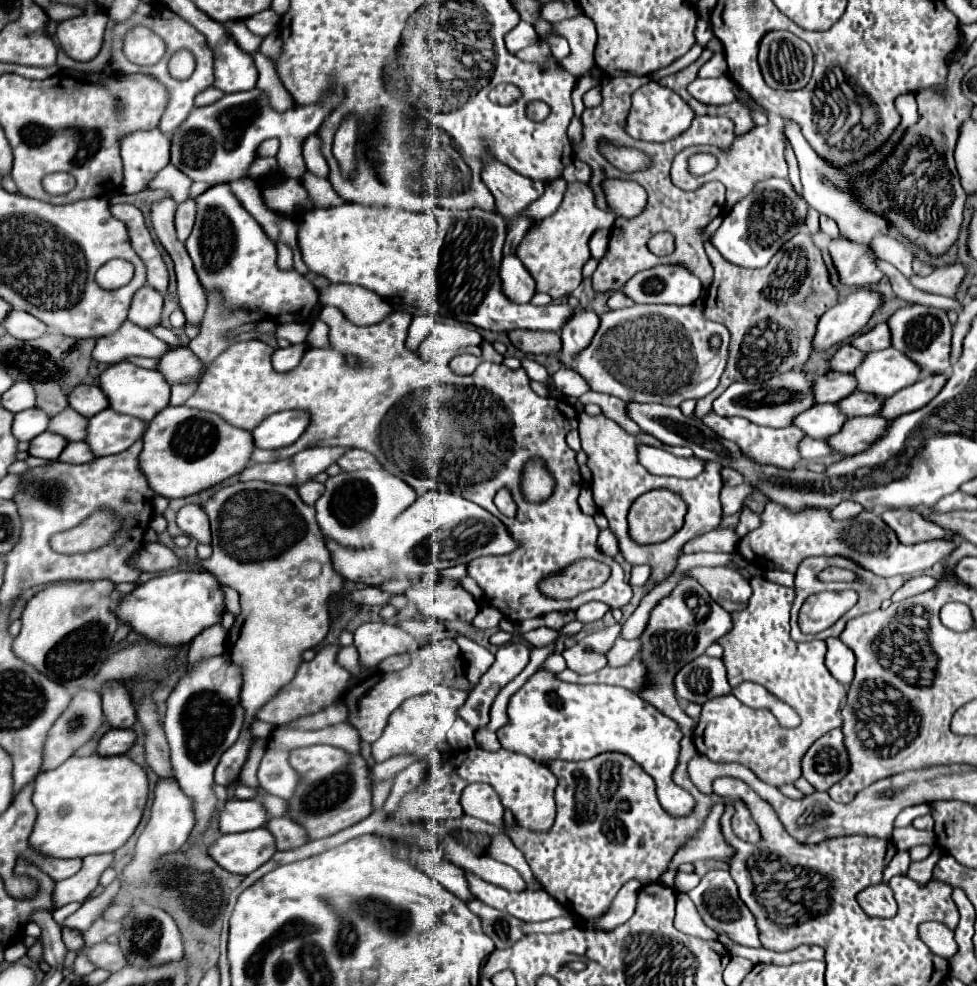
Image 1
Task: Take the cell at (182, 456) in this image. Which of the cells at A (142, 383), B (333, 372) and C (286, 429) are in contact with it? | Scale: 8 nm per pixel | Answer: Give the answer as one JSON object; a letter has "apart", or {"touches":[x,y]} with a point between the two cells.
{"A":{"touches":[158,412]},"B":{"touches":[219,416]},"C":{"touches":[253,439]}}

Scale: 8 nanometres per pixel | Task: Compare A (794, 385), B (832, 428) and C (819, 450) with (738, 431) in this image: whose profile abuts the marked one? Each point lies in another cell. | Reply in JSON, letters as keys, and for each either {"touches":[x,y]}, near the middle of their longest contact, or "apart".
{"A":{"touches":[750,420]},"B":{"touches":[800,429]},"C":{"touches":[799,449]}}

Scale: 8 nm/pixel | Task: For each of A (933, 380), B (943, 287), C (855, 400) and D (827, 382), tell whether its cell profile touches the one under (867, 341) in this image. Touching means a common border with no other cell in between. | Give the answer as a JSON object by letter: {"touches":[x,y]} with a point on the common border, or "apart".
{"A":"apart","B":"apart","C":"apart","D":"apart"}

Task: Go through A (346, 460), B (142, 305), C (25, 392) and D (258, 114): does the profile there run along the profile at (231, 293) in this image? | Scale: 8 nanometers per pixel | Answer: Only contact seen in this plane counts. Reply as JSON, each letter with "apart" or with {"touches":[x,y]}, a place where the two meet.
{"A":"apart","B":"apart","C":"apart","D":{"touches":[219,183]}}

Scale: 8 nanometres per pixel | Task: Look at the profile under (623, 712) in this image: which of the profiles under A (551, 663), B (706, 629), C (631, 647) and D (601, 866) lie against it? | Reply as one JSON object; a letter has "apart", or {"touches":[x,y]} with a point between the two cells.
{"A":{"touches":[550,670]},"B":{"touches":[661,712]},"C":"apart","D":{"touches":[646,773]}}

